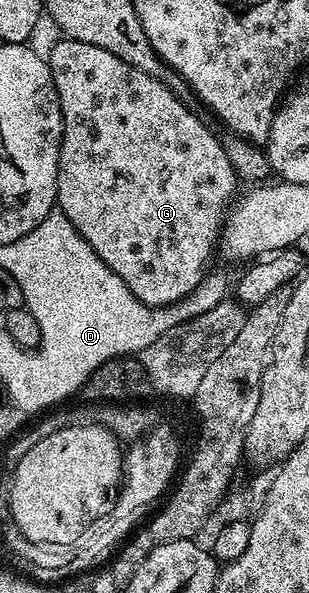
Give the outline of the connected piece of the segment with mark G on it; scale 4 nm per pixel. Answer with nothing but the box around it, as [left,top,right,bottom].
[45,37,237,307]

